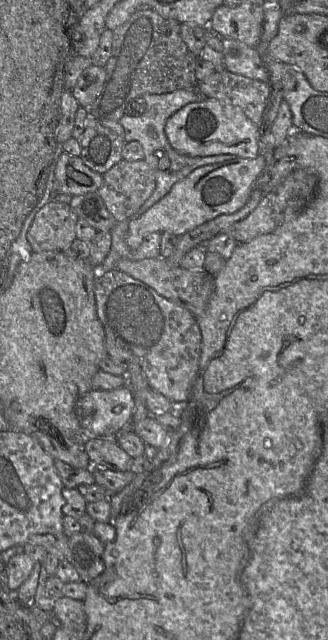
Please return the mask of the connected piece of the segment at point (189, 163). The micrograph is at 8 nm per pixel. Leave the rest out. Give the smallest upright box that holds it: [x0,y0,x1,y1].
[119,89,235,218]

